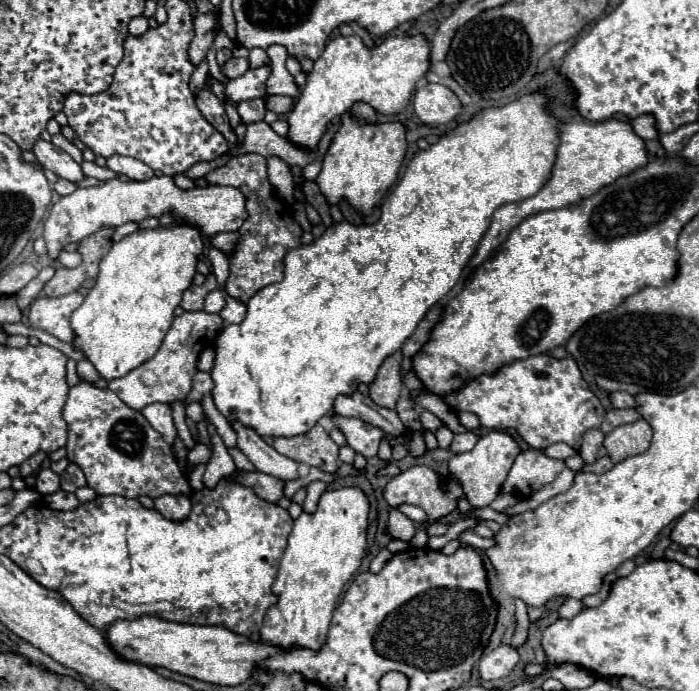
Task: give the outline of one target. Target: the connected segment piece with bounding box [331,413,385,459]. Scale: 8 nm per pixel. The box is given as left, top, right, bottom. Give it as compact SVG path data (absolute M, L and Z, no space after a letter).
M337 413L331 415L331 421L333 425L345 435L347 443L357 451L361 453L363 457L373 457L377 455L377 449L379 449L379 443L383 439L383 431L377 429L375 425L369 425L357 417L341 417Z

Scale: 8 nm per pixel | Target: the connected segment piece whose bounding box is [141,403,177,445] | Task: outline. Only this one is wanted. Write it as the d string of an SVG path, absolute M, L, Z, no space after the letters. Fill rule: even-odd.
M151 403L147 407L143 407L141 411L147 421L153 425L153 429L157 429L163 439L173 445L173 441L177 439L177 431L173 425L173 413L171 413L171 405L169 403Z

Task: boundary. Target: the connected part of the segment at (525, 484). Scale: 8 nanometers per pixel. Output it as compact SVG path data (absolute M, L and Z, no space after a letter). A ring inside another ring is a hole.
M539 449L521 451L501 485L501 493L511 493L519 499L531 497L537 489L551 483L565 469L565 461L551 459Z

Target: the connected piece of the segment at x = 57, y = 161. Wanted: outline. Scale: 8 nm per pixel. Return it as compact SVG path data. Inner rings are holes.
M39 139L35 143L35 147L33 147L33 153L35 153L37 161L45 169L51 169L61 179L77 183L77 181L81 181L85 177L83 171L81 171L81 167L63 149L57 149L53 143L47 143L47 141Z

